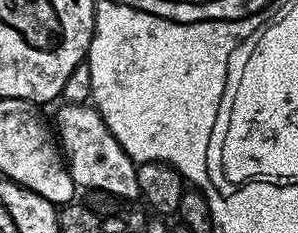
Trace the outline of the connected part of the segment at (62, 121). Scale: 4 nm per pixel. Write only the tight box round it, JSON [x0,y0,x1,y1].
[54,103,139,196]

